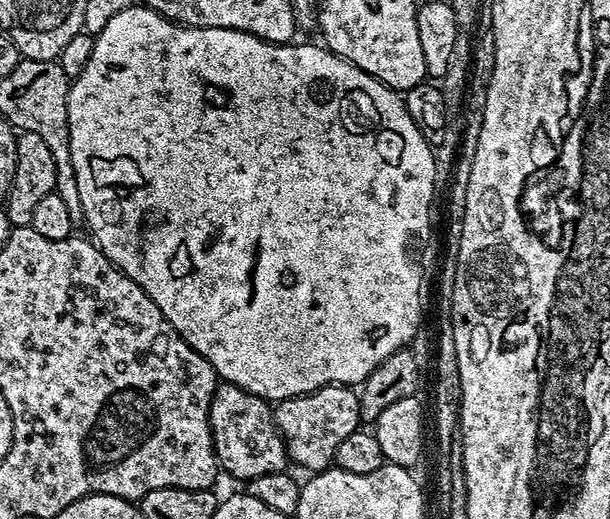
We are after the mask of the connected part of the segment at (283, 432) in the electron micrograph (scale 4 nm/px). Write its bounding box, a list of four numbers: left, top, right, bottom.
[274,383,362,473]

